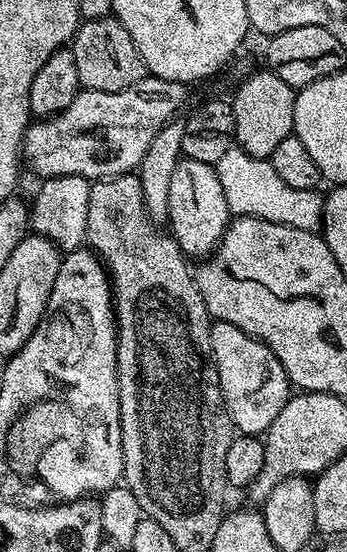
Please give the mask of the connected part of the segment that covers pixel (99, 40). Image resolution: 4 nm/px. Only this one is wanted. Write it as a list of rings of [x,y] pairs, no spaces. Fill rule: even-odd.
[[[114,16],[83,22],[71,39],[69,48],[73,52],[73,60],[77,60],[77,76],[82,89],[121,92],[148,77],[147,65],[141,60],[141,52],[137,52],[137,44],[133,44],[129,32],[125,32]]]

